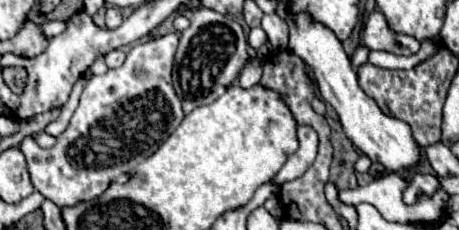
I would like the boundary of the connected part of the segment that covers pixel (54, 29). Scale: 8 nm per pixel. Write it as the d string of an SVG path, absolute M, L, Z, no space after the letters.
M53 20L53 22L47 22L43 26L43 34L45 36L57 36L57 34L61 34L65 30L67 24L69 24L69 20Z

